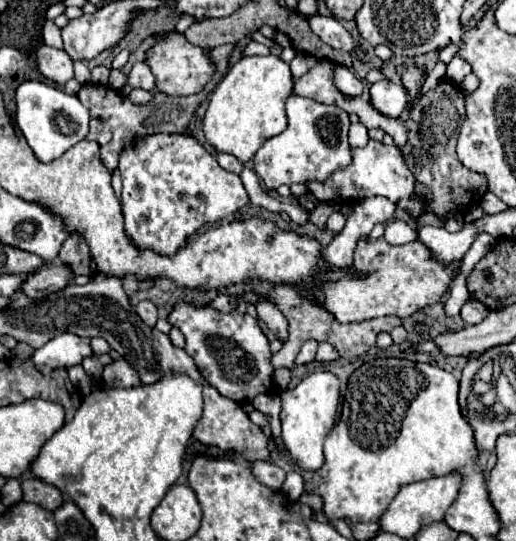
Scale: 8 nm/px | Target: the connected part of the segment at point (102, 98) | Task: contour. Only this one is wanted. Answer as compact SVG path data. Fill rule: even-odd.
M221 45L221 47L215 47L215 49L209 51L211 61L215 65L215 73L213 73L211 81L203 87L203 91L199 91L195 95L187 95L187 97L173 97L173 95L155 91L149 103L137 105L127 95L121 95L119 91L115 91L107 85L95 85L95 83L81 85L77 97L91 111L91 131L87 135L87 141L97 141L99 143L99 159L105 165L105 169L109 173L113 173L117 169L121 151L127 149L129 145L133 145L135 141L141 141L141 139L145 139L149 135L157 135L157 133L183 133L183 129L189 125L189 121L191 121L195 109L199 107L199 103L209 95L209 91L225 75L227 59L229 59L231 49L233 49L233 45Z

